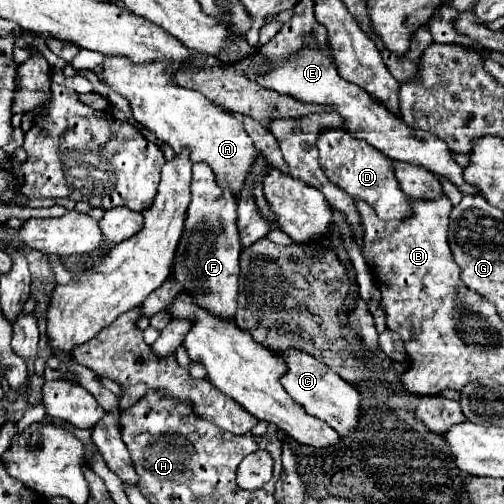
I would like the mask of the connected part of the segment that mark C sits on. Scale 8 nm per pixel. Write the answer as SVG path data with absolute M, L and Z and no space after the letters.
M288 348L284 352L276 352L280 360L286 364L286 374L282 374L282 386L284 390L300 404L304 410L324 422L328 422L338 434L346 436L358 426L358 408L360 408L360 394L358 390L342 380L336 372L332 372L326 364L318 362L314 356Z

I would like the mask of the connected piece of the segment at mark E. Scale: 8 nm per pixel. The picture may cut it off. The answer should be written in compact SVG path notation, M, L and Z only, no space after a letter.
M304 48L296 54L292 54L284 64L272 64L272 70L264 76L254 76L254 68L250 70L250 78L256 82L262 82L264 88L272 88L280 94L290 94L298 98L300 102L314 102L314 104L332 104L338 114L346 120L346 130L354 134L360 140L366 140L370 146L378 148L382 154L386 154L392 160L402 160L410 164L424 166L426 170L446 176L452 184L460 188L464 194L474 194L474 186L466 184L462 180L462 168L454 162L450 156L450 148L440 140L434 138L434 134L426 130L414 130L406 126L398 116L390 114L382 104L378 104L370 94L366 94L360 86L354 86L352 82L346 82L340 78L338 70L334 68L334 62L330 60L330 54Z

